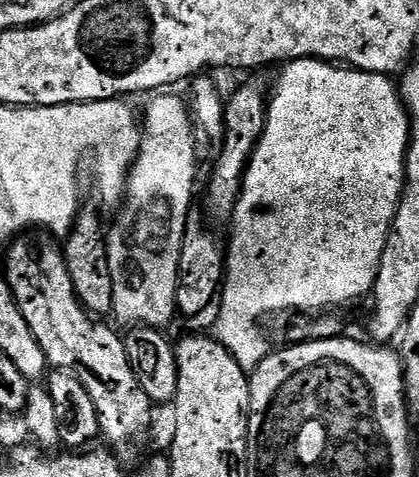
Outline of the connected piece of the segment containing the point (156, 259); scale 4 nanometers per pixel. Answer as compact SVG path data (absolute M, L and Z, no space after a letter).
M159 94L154 97L155 101L147 108L147 113L142 113L141 128L145 135L139 142L139 155L136 156L134 164L131 165L130 172L127 173L126 199L122 201L118 209L119 217L115 220L115 229L106 233L107 238L107 257L109 258L109 274L113 274L113 316L119 319L126 326L146 326L149 328L166 329L166 324L174 316L177 316L175 306L175 295L179 285L179 263L181 262L181 246L183 236L187 232L187 218L192 215L191 195L195 192L195 160L197 161L197 149L195 147L195 130L191 123L191 109L188 101L179 96L167 96L171 94Z

